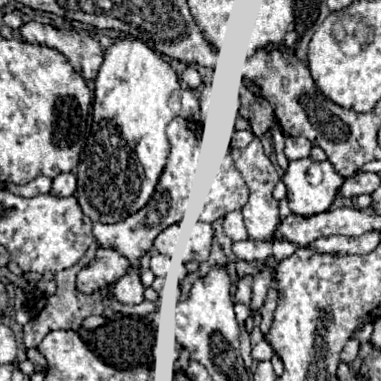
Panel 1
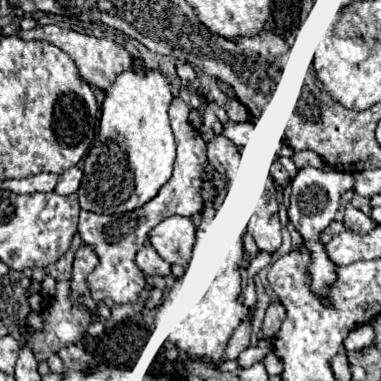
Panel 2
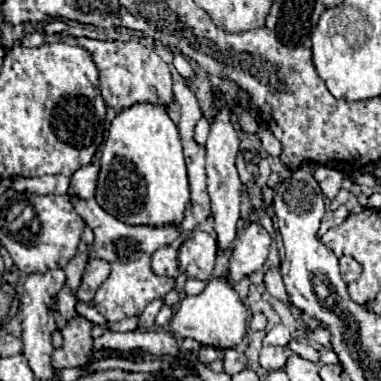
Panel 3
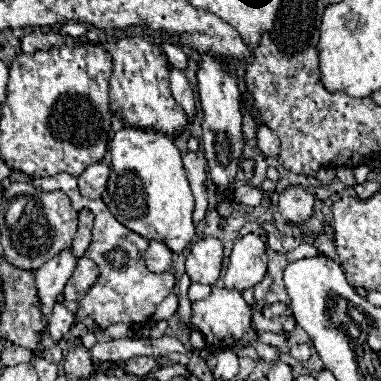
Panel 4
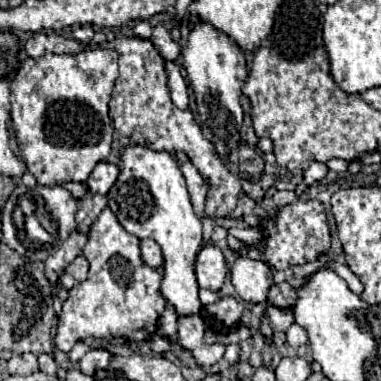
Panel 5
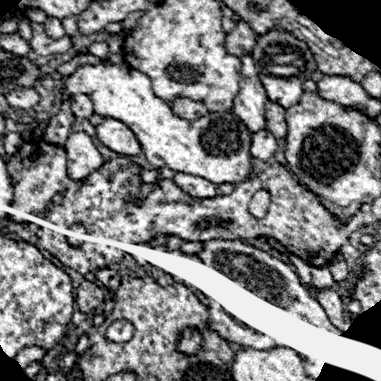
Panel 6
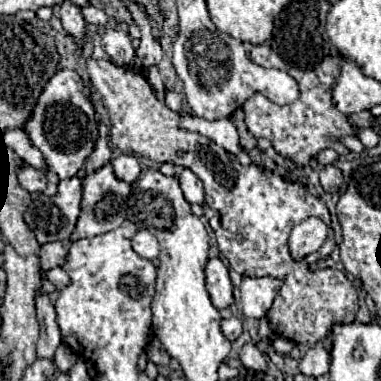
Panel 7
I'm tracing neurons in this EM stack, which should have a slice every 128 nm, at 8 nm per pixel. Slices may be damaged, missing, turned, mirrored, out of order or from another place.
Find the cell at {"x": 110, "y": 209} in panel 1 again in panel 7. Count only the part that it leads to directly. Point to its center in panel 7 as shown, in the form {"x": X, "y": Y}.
{"x": 157, "y": 202}

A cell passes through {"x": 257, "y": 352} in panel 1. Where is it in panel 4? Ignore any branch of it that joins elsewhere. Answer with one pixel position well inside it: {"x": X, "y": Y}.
{"x": 227, "y": 369}

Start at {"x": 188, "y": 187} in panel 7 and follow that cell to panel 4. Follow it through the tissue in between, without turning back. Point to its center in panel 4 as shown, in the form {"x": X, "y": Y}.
{"x": 194, "y": 164}

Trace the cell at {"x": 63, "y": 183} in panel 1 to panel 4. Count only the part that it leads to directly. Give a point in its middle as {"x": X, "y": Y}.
{"x": 92, "y": 184}

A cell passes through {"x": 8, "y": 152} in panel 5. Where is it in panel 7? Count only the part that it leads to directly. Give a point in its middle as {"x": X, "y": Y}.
{"x": 34, "y": 182}

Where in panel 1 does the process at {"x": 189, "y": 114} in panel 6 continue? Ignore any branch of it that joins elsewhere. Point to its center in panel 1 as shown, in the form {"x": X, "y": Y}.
{"x": 161, "y": 266}

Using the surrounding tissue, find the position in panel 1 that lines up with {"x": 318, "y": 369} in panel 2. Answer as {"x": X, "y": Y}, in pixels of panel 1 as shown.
{"x": 317, "y": 367}

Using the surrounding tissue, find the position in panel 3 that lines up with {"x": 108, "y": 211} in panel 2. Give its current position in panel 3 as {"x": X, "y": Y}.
{"x": 123, "y": 217}

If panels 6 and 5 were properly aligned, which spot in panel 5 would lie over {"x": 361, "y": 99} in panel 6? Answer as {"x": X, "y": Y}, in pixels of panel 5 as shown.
{"x": 7, "y": 143}

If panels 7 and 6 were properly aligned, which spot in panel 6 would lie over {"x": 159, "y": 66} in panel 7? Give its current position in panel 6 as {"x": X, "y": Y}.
{"x": 299, "y": 256}

